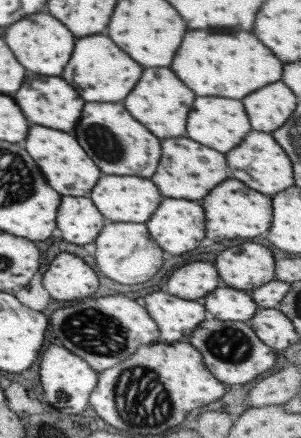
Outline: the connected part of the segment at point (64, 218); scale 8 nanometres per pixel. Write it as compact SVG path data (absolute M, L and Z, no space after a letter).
M61 197L59 209L57 209L57 229L61 231L61 239L73 245L85 245L91 243L105 225L105 219L99 215L99 211L93 207L93 203L87 197Z

